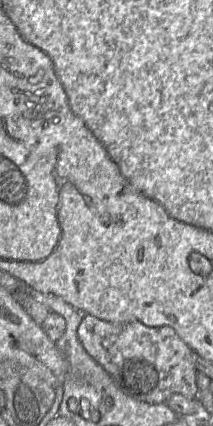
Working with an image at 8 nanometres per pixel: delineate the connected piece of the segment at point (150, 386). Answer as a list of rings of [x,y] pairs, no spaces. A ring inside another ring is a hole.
[[[86,314],[77,335],[86,352],[103,367],[115,385],[130,397],[149,404],[167,404],[174,393],[188,399],[197,398],[197,353],[172,327],[149,327],[139,321],[117,324]]]

